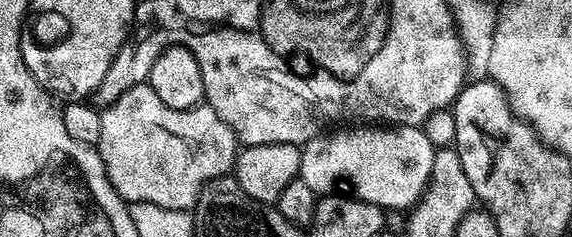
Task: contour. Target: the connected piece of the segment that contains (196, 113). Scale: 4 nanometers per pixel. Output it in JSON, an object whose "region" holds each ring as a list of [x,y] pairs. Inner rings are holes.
{"region":[[[144,84],[129,88],[129,92],[125,92],[125,96],[121,96],[113,105],[106,107],[106,109],[102,111],[101,140],[99,141],[97,149],[101,160],[105,164],[105,172],[113,184],[113,188],[123,197],[124,202],[128,204],[144,202],[145,204],[157,204],[157,208],[190,211],[199,198],[199,191],[202,190],[207,183],[212,182],[214,178],[221,178],[232,173],[237,153],[237,139],[235,133],[229,128],[229,124],[225,124],[225,120],[221,120],[221,116],[217,116],[217,112],[213,112],[211,106],[200,104],[193,108],[185,108],[184,110],[169,108],[169,104],[164,104],[161,99],[157,97],[157,92],[153,92],[150,84]]]}

